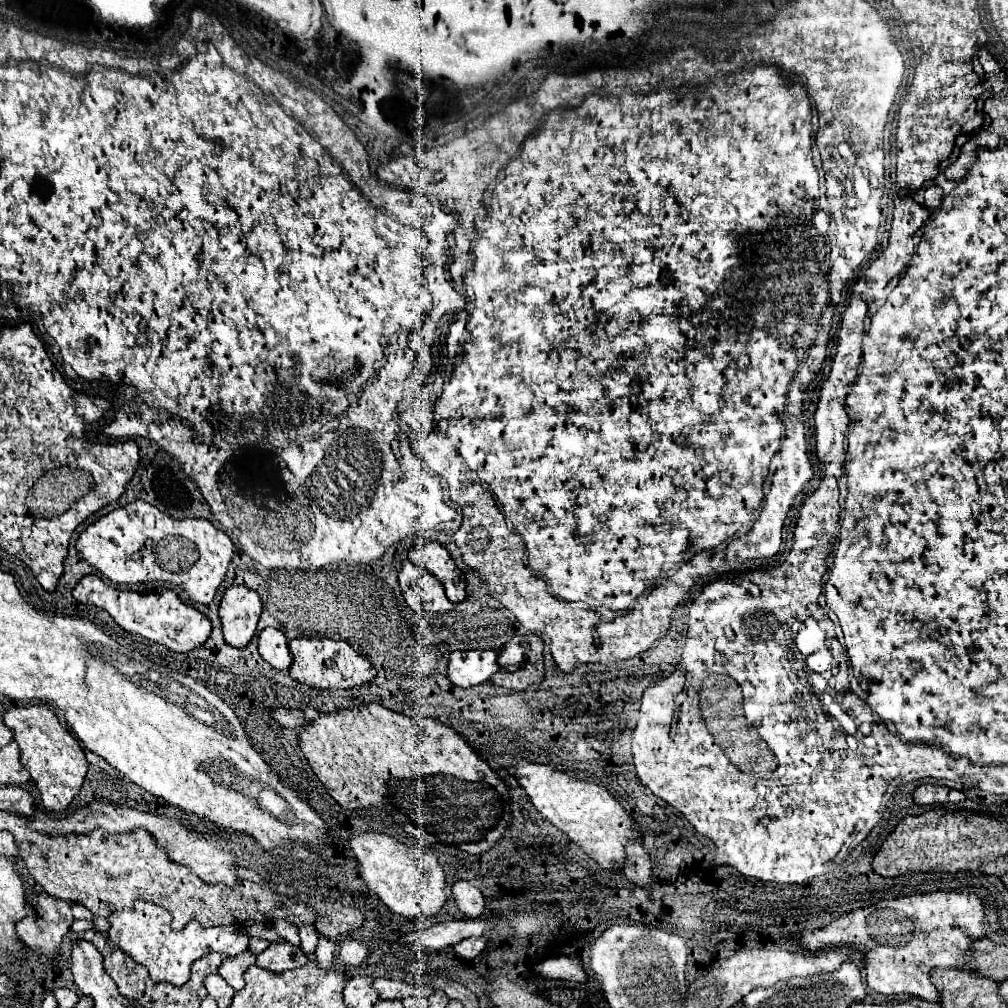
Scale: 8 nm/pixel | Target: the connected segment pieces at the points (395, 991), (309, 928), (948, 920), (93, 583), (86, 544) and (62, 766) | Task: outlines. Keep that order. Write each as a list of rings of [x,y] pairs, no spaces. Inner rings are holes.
[[[375,979],[373,989],[383,999],[405,999],[413,993],[413,985],[405,981],[393,981],[393,979]]]
[[[303,925],[299,927],[299,937],[301,937],[301,949],[303,953],[315,953],[317,949],[317,931],[315,931],[315,925]]]
[[[919,893],[919,895],[903,895],[897,899],[885,899],[865,909],[855,909],[851,913],[841,915],[821,929],[813,929],[809,933],[799,933],[799,943],[809,949],[823,949],[833,945],[853,945],[865,951],[865,969],[867,969],[867,985],[883,995],[913,995],[921,997],[929,1003],[941,1003],[941,997],[931,983],[929,975],[937,967],[947,969],[967,969],[969,955],[973,953],[975,941],[985,937],[983,929],[985,907],[977,895],[967,893]]]
[[[85,575],[73,589],[73,597],[83,605],[93,605],[107,611],[117,625],[125,631],[137,633],[145,639],[165,645],[171,651],[187,653],[203,645],[211,633],[211,621],[207,615],[195,607],[181,601],[177,591],[165,589],[161,593],[137,593],[137,591],[119,591],[111,585],[105,585],[97,575]]]
[[[136,500],[91,523],[81,533],[77,551],[113,583],[169,581],[181,585],[191,601],[211,603],[233,561],[235,545],[207,519],[173,519],[155,505]]]
[[[43,703],[11,707],[5,711],[3,721],[15,731],[13,739],[21,747],[21,763],[31,773],[31,779],[37,783],[43,807],[57,813],[65,811],[73,797],[79,793],[87,773],[87,759],[83,755],[79,739],[69,729],[65,729],[55,717],[55,713]]]

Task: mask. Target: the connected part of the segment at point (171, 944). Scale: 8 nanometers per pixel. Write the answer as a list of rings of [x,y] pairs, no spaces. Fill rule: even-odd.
[[[137,899],[133,909],[121,909],[109,913],[109,941],[125,951],[129,957],[133,957],[137,963],[147,967],[151,979],[155,983],[167,981],[173,985],[183,985],[189,981],[189,967],[195,959],[201,959],[203,955],[217,951],[217,953],[229,953],[237,955],[247,949],[249,935],[245,931],[239,931],[237,927],[201,927],[197,921],[187,923],[181,931],[171,929],[171,913],[163,907]]]

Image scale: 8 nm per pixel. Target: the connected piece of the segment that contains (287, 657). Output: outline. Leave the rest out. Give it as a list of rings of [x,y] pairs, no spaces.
[[[265,627],[259,635],[259,653],[271,665],[289,667],[293,657],[289,651],[289,639],[275,627]]]

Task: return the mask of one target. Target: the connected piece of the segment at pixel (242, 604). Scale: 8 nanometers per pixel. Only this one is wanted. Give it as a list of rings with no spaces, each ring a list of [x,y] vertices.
[[[233,585],[225,591],[219,617],[223,625],[223,637],[233,647],[245,647],[253,635],[261,615],[261,597],[243,585]]]

